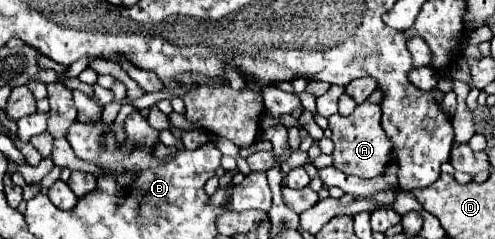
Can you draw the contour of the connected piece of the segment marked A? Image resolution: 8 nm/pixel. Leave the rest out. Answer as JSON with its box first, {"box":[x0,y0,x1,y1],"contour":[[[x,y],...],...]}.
{"box":[328,100,392,178],"contour":[[[366,100],[358,104],[350,116],[334,114],[328,118],[328,128],[332,130],[332,142],[334,142],[332,158],[334,158],[334,166],[340,172],[360,178],[376,178],[384,174],[386,166],[390,164],[392,144],[380,126],[380,116],[382,116],[380,104],[372,104]]]}

